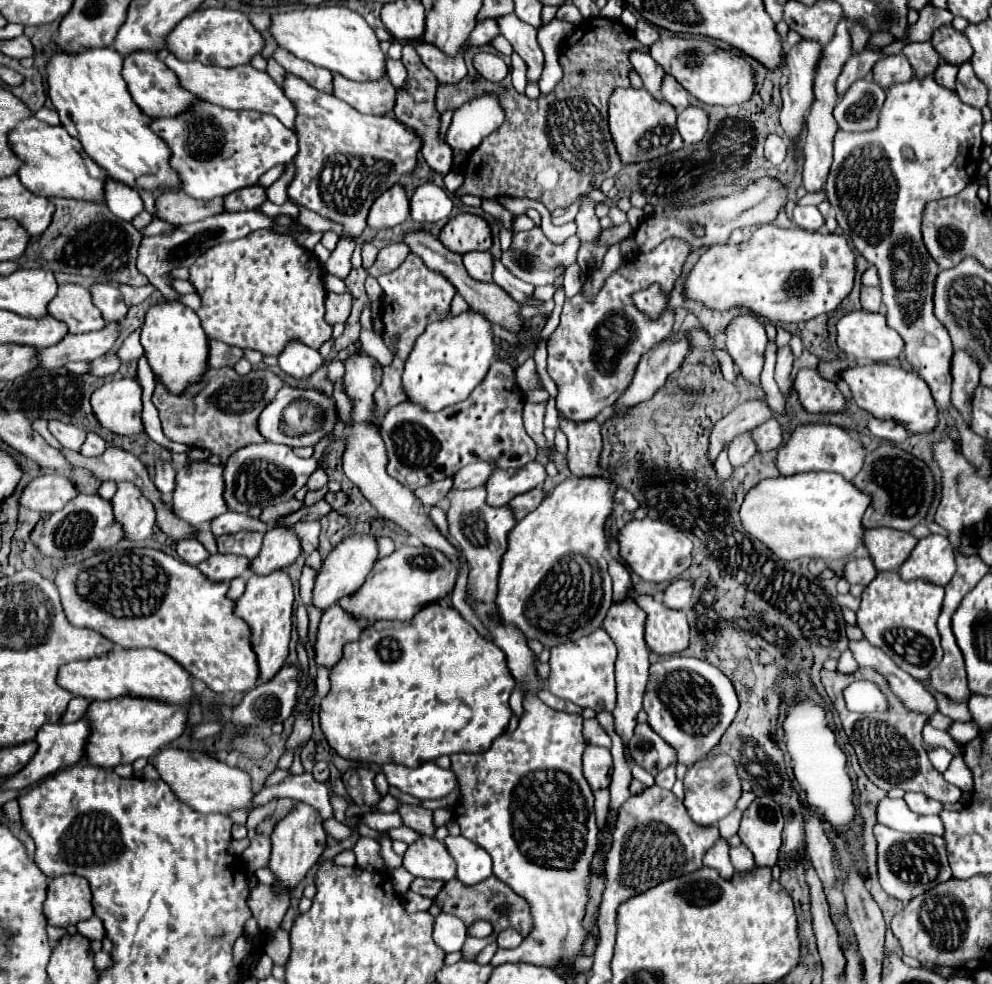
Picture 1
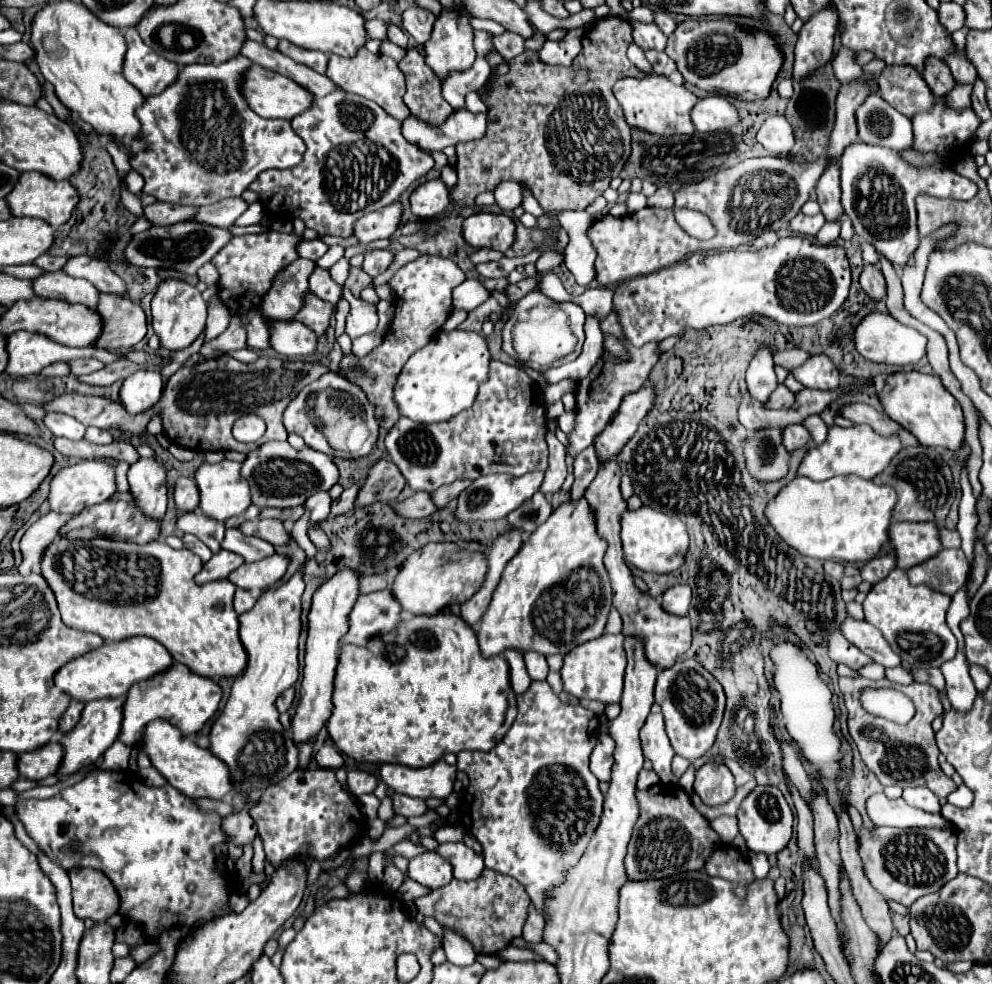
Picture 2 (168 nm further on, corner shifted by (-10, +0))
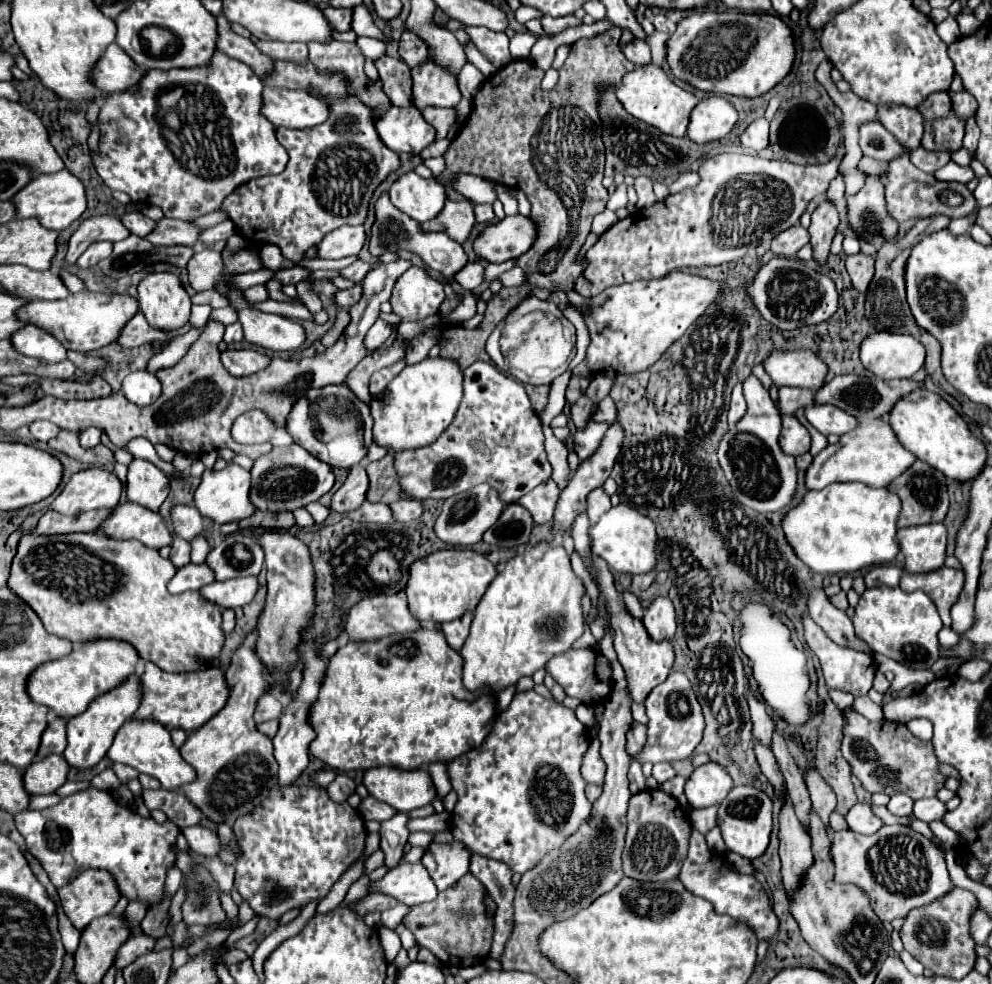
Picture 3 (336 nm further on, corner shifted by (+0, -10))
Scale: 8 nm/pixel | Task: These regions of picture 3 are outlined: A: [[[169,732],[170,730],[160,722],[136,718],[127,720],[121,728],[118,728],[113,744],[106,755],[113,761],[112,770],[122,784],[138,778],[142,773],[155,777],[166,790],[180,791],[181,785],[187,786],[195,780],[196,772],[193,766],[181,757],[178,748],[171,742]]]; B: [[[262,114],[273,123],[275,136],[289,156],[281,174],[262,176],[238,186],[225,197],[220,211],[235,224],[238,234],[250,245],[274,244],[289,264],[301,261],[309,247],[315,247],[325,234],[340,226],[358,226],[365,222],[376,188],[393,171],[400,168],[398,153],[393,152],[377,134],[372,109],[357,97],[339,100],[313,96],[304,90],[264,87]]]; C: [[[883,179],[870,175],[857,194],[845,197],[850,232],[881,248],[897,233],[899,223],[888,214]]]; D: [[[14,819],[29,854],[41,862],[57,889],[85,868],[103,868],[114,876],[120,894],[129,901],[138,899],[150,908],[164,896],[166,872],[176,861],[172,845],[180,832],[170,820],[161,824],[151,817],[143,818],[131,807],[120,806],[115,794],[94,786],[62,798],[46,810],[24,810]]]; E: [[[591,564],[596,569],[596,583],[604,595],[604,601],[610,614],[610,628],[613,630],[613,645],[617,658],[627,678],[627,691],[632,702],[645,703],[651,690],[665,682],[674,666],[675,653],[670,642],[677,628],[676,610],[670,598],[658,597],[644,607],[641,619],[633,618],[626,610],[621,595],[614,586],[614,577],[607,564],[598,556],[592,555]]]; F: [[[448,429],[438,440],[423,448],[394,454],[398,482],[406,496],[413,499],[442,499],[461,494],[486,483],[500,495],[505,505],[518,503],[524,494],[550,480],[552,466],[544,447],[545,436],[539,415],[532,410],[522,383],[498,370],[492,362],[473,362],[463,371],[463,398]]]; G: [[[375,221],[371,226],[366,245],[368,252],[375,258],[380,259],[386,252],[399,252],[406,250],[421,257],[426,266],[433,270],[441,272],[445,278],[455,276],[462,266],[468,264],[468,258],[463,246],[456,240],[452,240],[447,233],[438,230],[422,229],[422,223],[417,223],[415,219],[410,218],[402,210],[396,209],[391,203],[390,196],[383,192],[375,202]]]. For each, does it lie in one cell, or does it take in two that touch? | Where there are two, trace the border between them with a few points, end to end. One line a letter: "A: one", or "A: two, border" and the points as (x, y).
A: two, border (114, 763), (126, 763), (140, 772)
B: two, border (326, 99), (330, 113), (319, 125), (303, 129), (283, 125), (276, 127)
C: one
D: one
E: two, border (642, 620), (644, 629), (654, 641), (665, 639), (669, 641)
F: one
G: one

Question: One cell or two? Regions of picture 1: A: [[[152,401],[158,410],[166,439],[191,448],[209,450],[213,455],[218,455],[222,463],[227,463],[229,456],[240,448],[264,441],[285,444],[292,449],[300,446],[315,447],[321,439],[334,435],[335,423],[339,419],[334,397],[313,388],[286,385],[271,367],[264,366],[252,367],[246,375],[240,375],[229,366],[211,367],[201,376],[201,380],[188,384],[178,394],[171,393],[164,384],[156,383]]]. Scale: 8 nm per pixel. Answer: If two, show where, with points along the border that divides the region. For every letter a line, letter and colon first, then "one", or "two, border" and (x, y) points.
A: two, border (285, 385), (276, 393), (259, 415), (257, 428), (266, 440)

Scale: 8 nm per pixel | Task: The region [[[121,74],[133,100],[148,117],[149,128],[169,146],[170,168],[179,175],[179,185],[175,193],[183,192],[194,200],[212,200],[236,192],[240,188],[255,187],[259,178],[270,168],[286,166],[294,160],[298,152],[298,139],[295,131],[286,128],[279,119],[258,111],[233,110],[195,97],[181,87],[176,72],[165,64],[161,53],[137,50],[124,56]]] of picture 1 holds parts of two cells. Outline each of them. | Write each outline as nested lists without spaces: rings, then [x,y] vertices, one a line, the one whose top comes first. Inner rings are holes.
[[[137,50],[124,56],[121,74],[133,100],[148,117],[172,117],[191,106],[196,97],[181,87],[176,72],[165,64],[161,53]]]
[[[198,97],[178,116],[150,117],[149,128],[169,146],[170,168],[177,172],[180,181],[173,191],[183,192],[194,200],[212,200],[236,192],[240,188],[255,187],[262,174],[275,166],[286,166],[294,160],[298,152],[295,131],[286,128],[277,117],[258,111],[222,108]]]

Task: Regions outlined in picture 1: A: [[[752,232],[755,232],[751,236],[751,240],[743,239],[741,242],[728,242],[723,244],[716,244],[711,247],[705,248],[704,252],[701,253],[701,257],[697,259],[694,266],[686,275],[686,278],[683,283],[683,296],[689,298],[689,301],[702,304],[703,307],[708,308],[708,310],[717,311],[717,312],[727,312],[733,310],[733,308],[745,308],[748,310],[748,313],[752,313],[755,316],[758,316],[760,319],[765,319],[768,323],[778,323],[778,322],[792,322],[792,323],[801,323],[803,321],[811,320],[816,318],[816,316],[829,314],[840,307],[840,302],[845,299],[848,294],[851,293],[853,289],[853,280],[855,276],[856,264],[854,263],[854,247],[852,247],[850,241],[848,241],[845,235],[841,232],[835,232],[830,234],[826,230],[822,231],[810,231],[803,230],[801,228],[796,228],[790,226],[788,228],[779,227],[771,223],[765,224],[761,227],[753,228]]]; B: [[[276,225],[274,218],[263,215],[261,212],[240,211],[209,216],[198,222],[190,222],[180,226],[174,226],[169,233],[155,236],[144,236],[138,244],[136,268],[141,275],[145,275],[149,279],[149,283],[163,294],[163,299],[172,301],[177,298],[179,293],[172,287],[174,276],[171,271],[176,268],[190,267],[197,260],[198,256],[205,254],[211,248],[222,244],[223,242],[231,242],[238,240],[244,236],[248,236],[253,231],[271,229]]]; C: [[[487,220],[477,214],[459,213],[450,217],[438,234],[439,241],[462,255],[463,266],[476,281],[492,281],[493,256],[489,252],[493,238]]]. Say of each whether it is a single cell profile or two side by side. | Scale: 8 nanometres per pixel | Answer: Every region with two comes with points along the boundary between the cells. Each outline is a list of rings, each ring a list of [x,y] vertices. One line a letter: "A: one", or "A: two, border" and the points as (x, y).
A: one
B: one
C: two, border (488, 251), (474, 250), (461, 254)

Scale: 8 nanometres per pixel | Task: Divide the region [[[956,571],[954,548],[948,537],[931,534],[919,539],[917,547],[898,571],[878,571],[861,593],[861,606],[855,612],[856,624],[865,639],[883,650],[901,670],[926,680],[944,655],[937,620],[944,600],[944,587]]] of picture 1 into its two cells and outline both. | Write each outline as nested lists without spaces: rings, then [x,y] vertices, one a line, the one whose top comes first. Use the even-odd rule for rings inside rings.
[[[931,534],[919,539],[917,547],[899,567],[898,574],[907,582],[924,580],[945,587],[953,579],[955,571],[955,552],[948,537]]]
[[[878,571],[878,575],[861,593],[861,606],[855,612],[856,624],[865,639],[883,650],[901,670],[926,680],[944,655],[937,620],[944,600],[944,587],[924,580],[903,580],[898,571]]]

